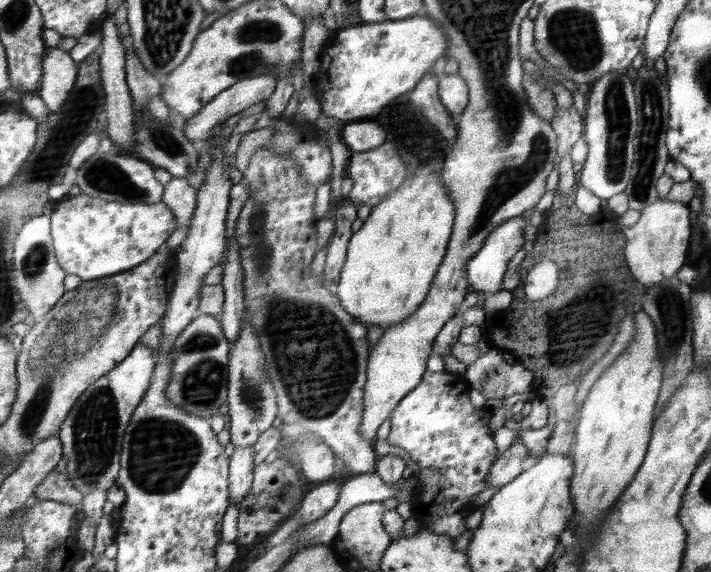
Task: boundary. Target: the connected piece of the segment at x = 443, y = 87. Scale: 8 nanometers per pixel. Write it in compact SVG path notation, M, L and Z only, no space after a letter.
M456 74L438 76L439 97L449 115L457 122L469 101L469 90L466 81Z

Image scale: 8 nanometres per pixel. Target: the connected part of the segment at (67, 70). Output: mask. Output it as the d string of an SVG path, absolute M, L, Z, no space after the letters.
M59 46L50 47L46 54L43 89L38 93L52 111L61 111L78 86L79 63L71 52Z

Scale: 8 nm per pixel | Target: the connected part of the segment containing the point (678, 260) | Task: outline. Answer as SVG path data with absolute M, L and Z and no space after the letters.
M658 198L656 202L641 210L640 218L634 226L625 229L628 242L628 266L632 266L632 274L636 274L638 282L646 288L673 278L684 266L684 258L688 252L688 238L692 234L693 222L690 222L688 203Z

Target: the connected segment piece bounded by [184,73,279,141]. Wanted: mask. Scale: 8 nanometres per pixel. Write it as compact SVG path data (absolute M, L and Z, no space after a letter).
M273 74L249 76L236 85L223 90L185 125L185 133L192 141L205 140L215 126L253 104L268 100L274 92L278 78Z

